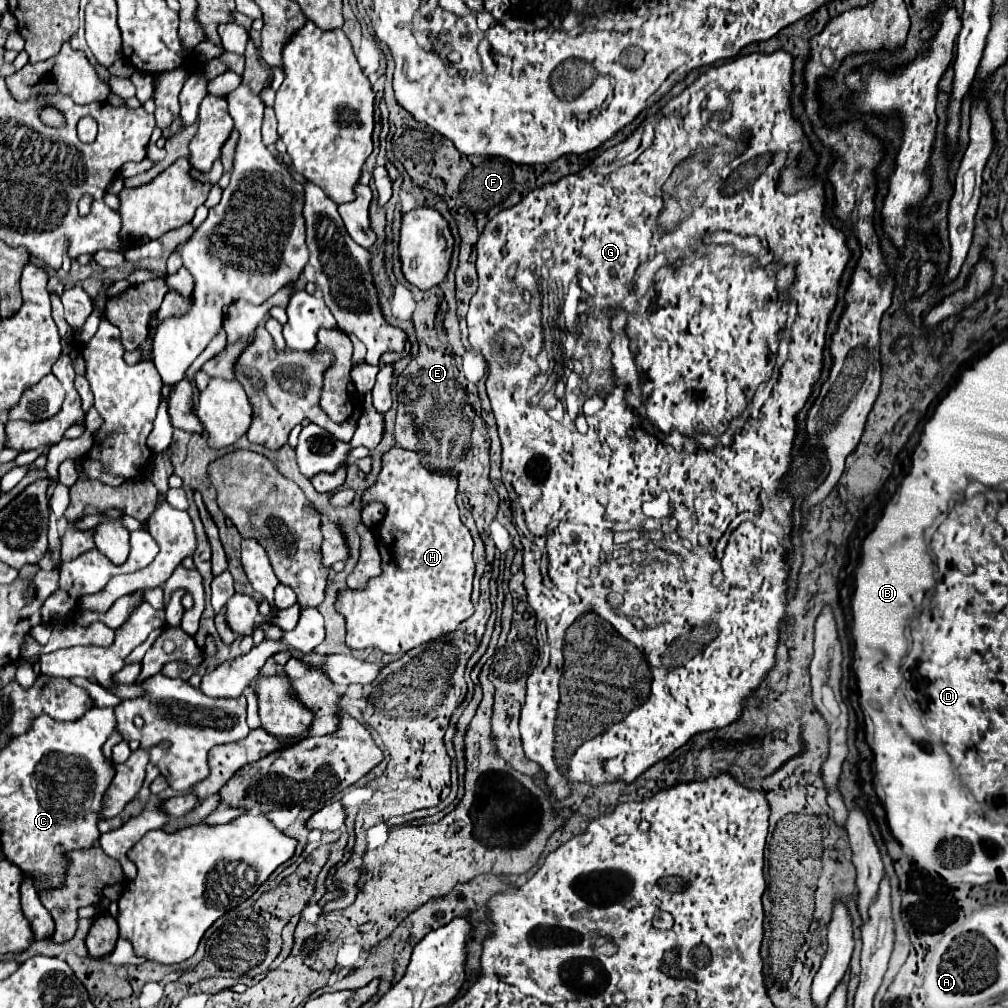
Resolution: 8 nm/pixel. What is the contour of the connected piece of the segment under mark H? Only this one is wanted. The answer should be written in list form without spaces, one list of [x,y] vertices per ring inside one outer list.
[[[393,446],[383,454],[377,482],[361,494],[361,508],[365,508],[369,502],[381,502],[385,506],[383,520],[379,520],[373,528],[375,540],[381,542],[379,548],[383,556],[383,572],[381,576],[371,578],[363,590],[339,590],[335,600],[335,610],[345,618],[345,642],[351,650],[379,648],[385,654],[403,654],[421,644],[445,638],[475,612],[475,606],[471,604],[475,574],[475,562],[471,558],[473,538],[459,518],[455,490],[457,480],[453,476],[427,470],[415,452]]]

